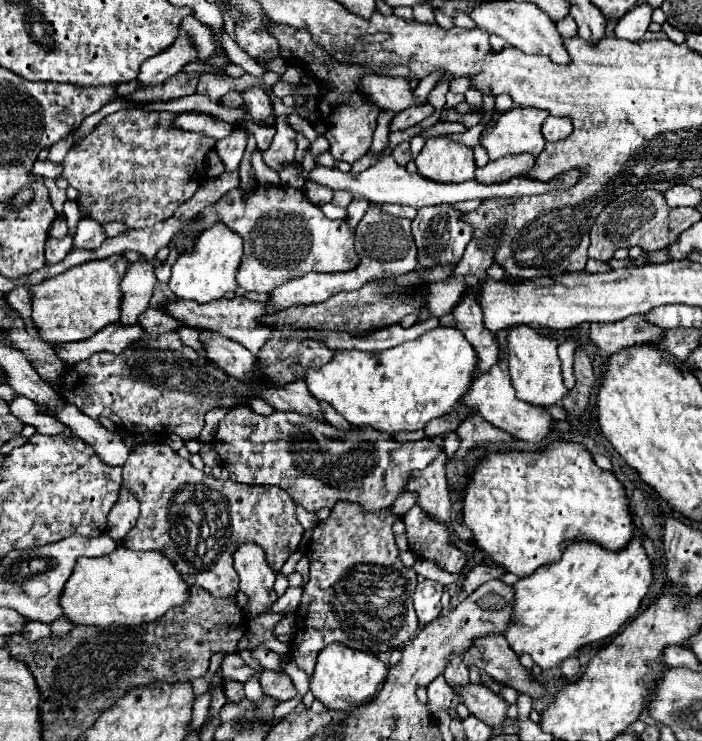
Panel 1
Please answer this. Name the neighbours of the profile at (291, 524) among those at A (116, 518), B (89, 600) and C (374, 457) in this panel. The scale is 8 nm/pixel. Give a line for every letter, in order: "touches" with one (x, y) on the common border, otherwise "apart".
A: touches (138, 510)
B: touches (164, 555)
C: touches (265, 484)

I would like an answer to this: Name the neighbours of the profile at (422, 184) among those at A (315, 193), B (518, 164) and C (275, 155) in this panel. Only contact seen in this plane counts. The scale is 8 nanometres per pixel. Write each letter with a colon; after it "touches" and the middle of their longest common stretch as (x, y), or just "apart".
A: touches (321, 184)
B: touches (497, 181)
C: touches (286, 160)

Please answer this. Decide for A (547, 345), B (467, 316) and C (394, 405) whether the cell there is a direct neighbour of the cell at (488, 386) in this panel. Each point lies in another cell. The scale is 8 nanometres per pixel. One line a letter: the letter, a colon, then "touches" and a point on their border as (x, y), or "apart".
A: touches (515, 389)
B: touches (487, 370)
C: touches (470, 386)

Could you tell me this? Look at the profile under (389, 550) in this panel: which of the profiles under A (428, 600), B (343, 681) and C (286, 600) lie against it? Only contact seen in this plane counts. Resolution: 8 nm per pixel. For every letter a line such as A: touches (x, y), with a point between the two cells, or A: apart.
A: touches (414, 606)
B: touches (345, 646)
C: touches (301, 599)

